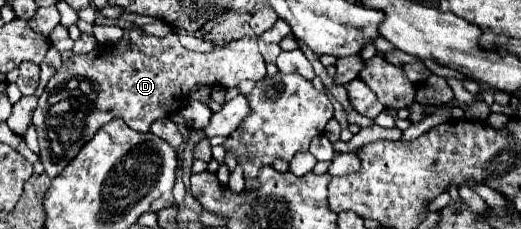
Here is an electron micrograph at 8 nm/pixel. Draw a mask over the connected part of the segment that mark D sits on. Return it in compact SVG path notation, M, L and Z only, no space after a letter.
M132 24L130 28L124 28L124 36L110 46L110 52L108 46L98 46L88 54L72 54L56 72L56 84L46 86L44 94L38 98L38 108L32 118L38 128L40 162L44 164L46 174L50 178L56 178L66 168L66 164L80 152L80 148L98 132L98 128L110 122L112 118L124 118L130 128L138 132L148 132L154 120L178 114L188 104L188 94L194 86L234 88L242 80L264 80L264 76L266 62L258 50L256 36L242 36L240 40L218 46L208 54L200 54L184 48L176 32L158 38L144 34L140 26Z

